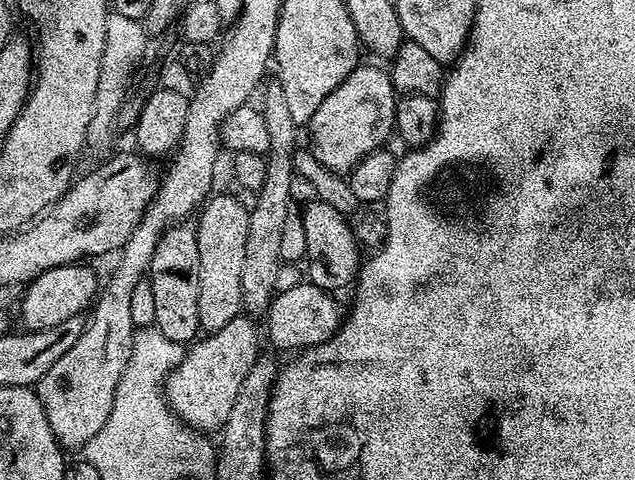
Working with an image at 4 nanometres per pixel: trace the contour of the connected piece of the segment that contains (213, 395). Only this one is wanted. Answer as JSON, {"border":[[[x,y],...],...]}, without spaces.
{"border":[[[246,315],[235,316],[224,328],[196,339],[186,349],[179,367],[167,375],[165,395],[184,424],[195,430],[222,429],[240,393],[241,382],[261,353],[259,332],[254,324]]]}

